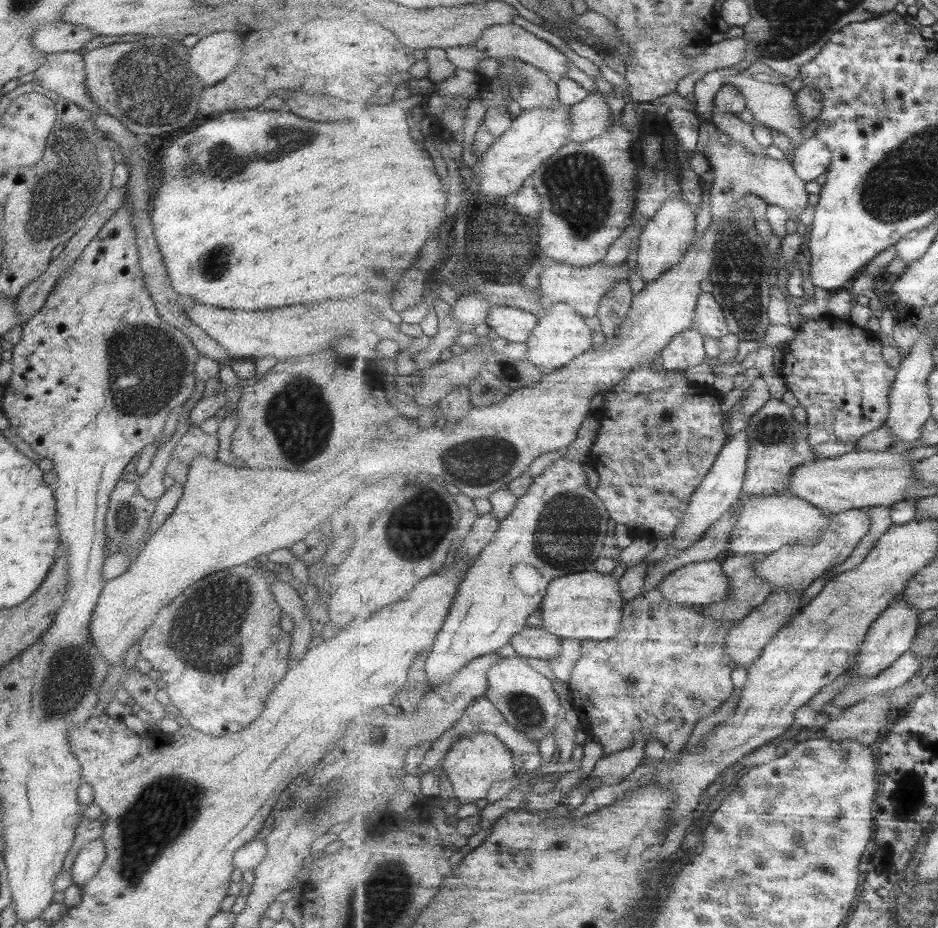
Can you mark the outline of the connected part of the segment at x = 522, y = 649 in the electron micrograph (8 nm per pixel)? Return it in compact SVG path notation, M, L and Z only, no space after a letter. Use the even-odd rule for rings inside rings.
M527 627L518 636L514 637L512 646L521 656L555 660L564 650L564 639L542 627Z

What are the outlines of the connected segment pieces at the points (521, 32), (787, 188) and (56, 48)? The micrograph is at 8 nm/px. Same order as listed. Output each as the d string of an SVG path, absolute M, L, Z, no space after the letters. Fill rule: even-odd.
M515 23L493 26L485 32L483 38L476 45L470 45L478 47L481 51L487 52L487 56L490 54L492 58L498 60L506 57L518 57L519 59L528 61L530 64L535 64L538 68L545 70L546 73L550 73L554 77L560 76L564 78L568 75L568 70L571 69L571 61L564 52L560 52L550 42L538 38L536 34L529 32L526 28Z
M728 135L718 140L712 140L710 152L708 152L708 163L716 175L715 185L712 189L714 224L722 218L726 218L733 211L736 201L742 201L746 194L756 194L768 204L776 204L786 208L789 216L801 216L808 204L810 204L810 193L806 190L806 182L799 175L794 166L794 161L789 160L786 164L778 162L768 156L758 156L750 148L746 148L744 142L736 140Z
M62 21L37 26L33 32L33 43L46 54L52 54L80 50L94 37L89 28Z

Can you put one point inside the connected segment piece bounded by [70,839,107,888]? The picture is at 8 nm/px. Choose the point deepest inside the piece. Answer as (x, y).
(89, 859)

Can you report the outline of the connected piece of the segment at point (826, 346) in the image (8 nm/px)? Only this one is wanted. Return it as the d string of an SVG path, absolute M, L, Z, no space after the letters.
M827 317L822 320L803 321L797 330L796 338L788 344L781 361L782 371L787 383L789 384L790 391L792 391L799 399L801 404L808 411L808 424L811 430L811 443L816 449L817 455L822 458L833 458L836 456L844 456L849 452L859 450L859 442L871 432L885 428L889 421L892 412L891 394L893 386L896 384L899 368L893 368L884 360L884 342L880 340L877 334L869 331L868 329L857 325L852 319L846 318L832 318Z

